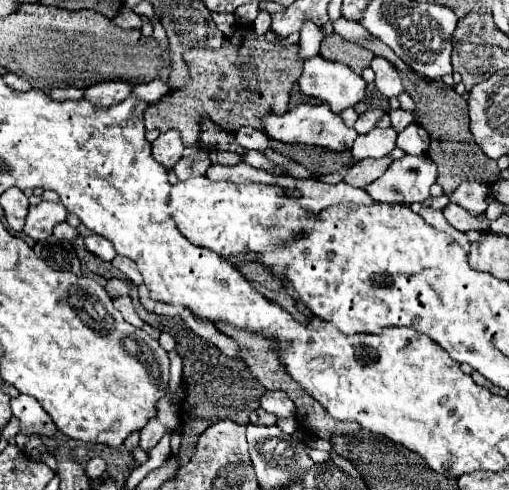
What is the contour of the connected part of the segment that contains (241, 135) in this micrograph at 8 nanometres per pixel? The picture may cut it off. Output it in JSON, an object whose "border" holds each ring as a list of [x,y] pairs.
{"border":[[[239,128],[235,132],[237,144],[245,150],[257,150],[257,152],[265,152],[269,148],[269,138],[265,132],[255,130],[255,128]]]}

